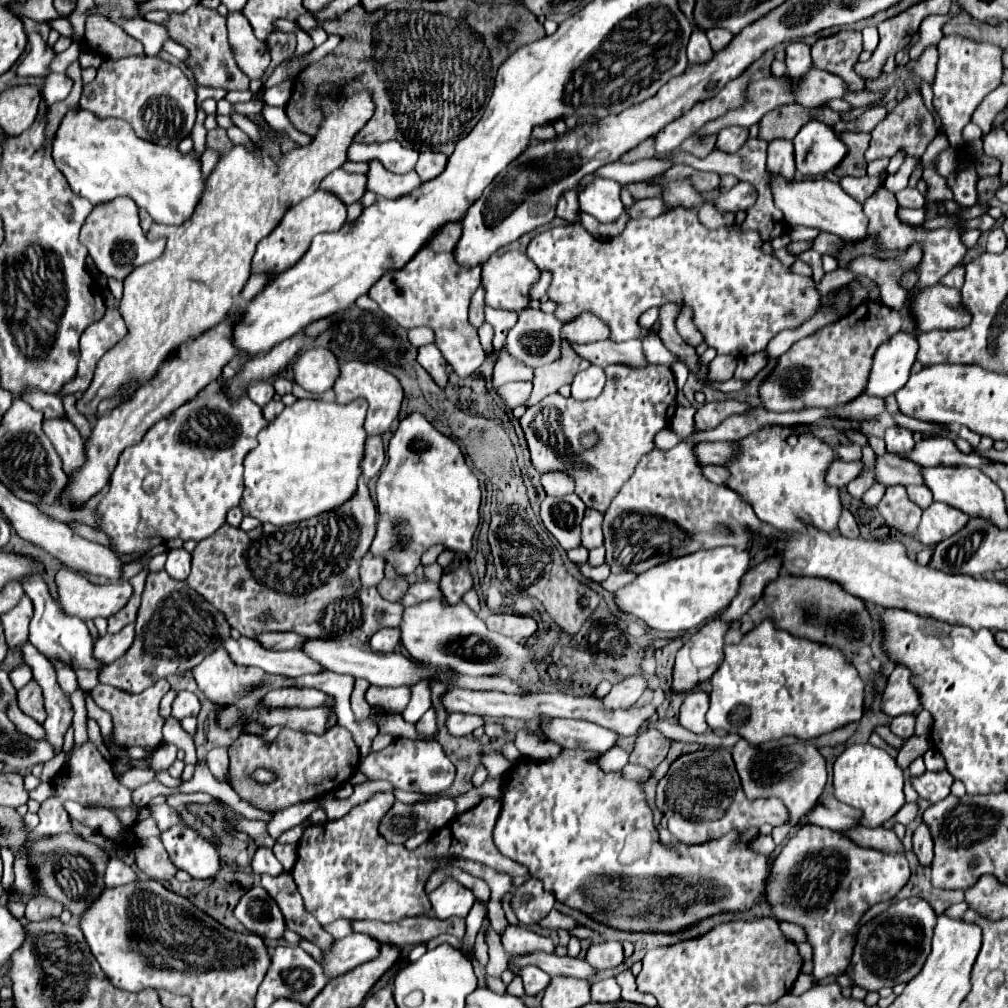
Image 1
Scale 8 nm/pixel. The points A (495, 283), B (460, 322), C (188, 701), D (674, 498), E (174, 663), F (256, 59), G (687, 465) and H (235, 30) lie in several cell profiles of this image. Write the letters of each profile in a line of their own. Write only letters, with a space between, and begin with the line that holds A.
A
B
C
D G
E
F H

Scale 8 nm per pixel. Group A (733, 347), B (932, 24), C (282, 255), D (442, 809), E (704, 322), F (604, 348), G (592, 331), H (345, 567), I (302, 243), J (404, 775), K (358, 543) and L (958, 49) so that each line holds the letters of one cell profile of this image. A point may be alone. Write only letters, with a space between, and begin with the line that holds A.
A E
B
C I
D
F
G
H K
J
L

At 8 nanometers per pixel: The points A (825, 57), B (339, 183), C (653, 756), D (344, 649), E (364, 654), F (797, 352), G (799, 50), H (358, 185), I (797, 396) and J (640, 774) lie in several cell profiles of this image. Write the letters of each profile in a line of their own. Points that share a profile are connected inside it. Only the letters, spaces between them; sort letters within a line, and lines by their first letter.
A
B H
C
D E
F I
G
J

